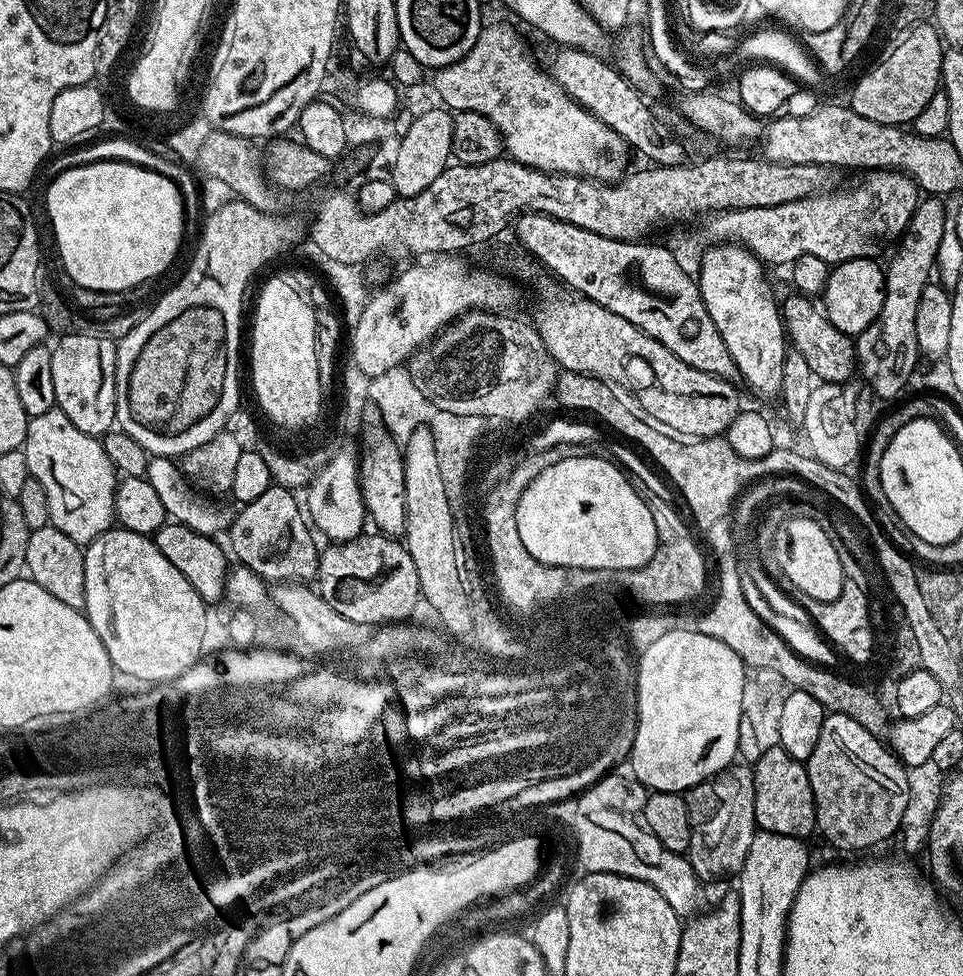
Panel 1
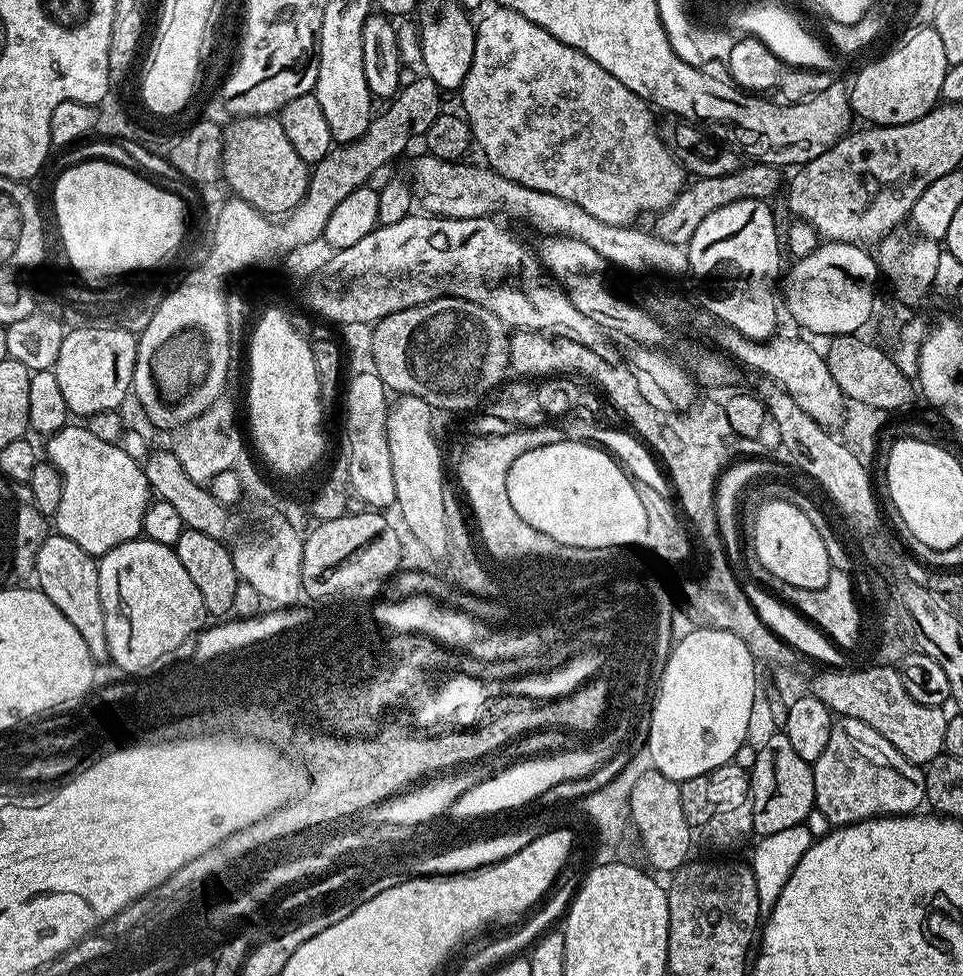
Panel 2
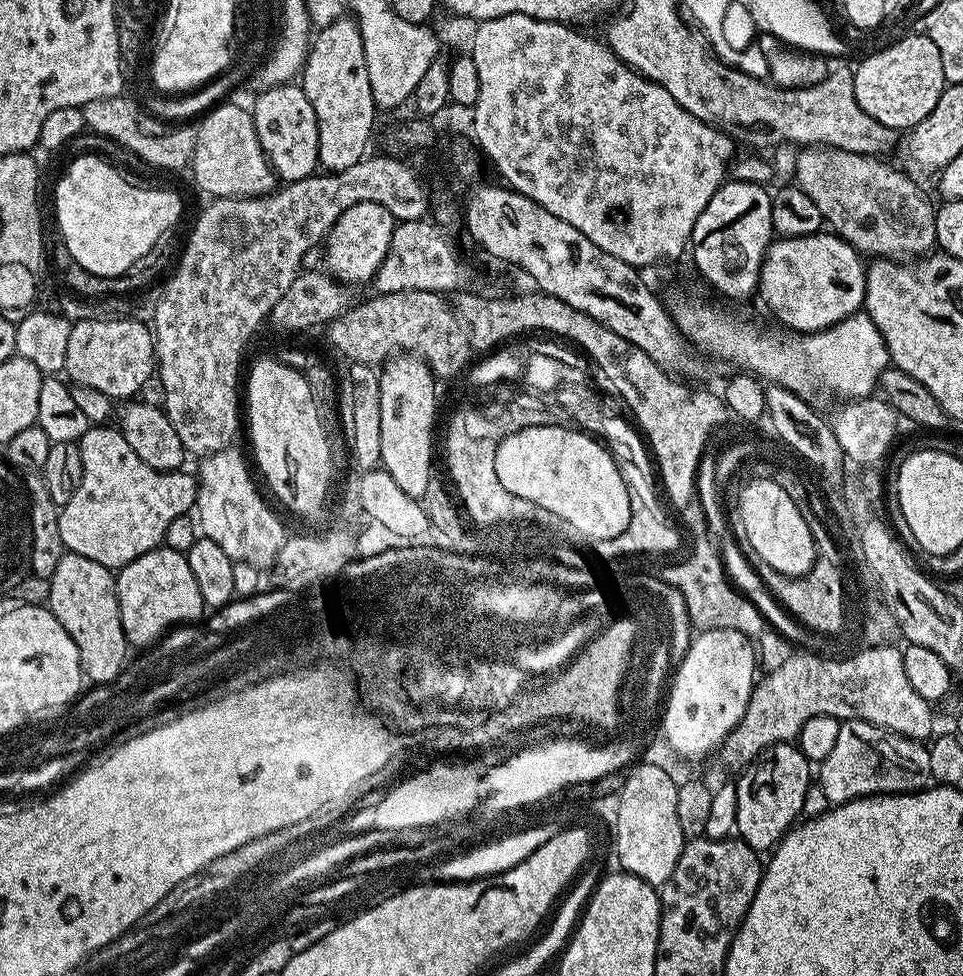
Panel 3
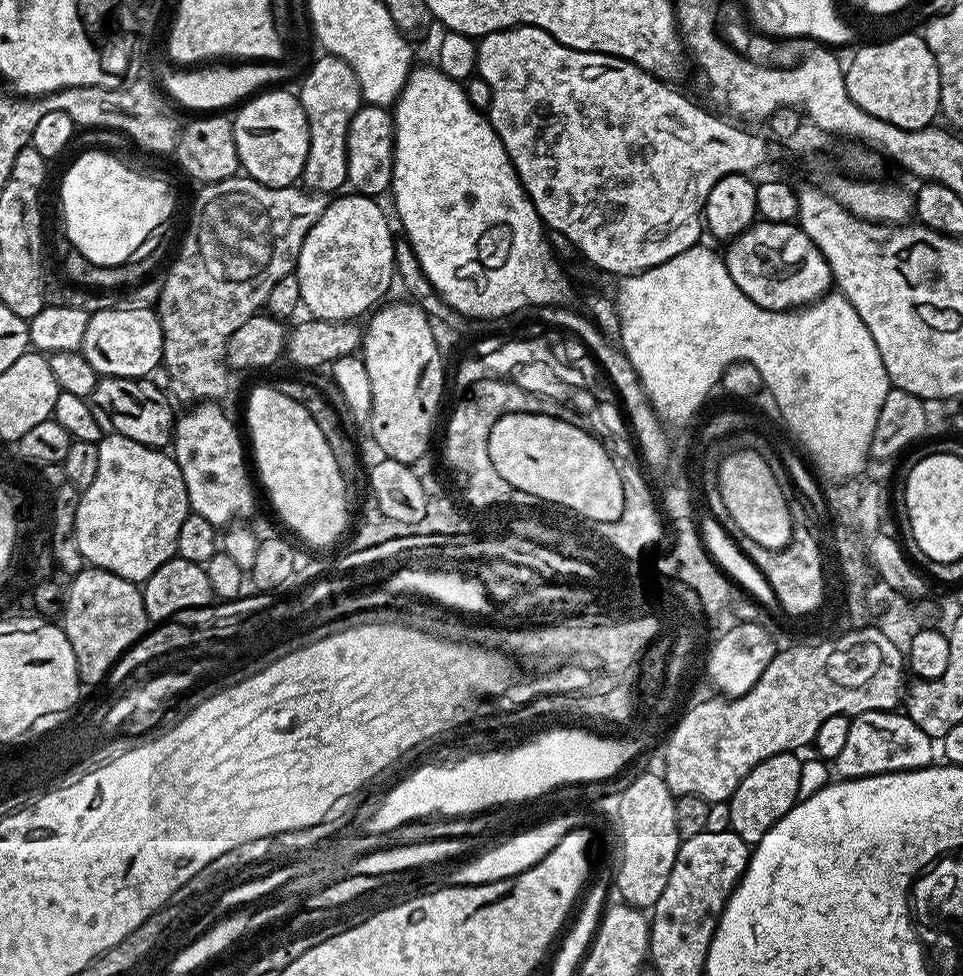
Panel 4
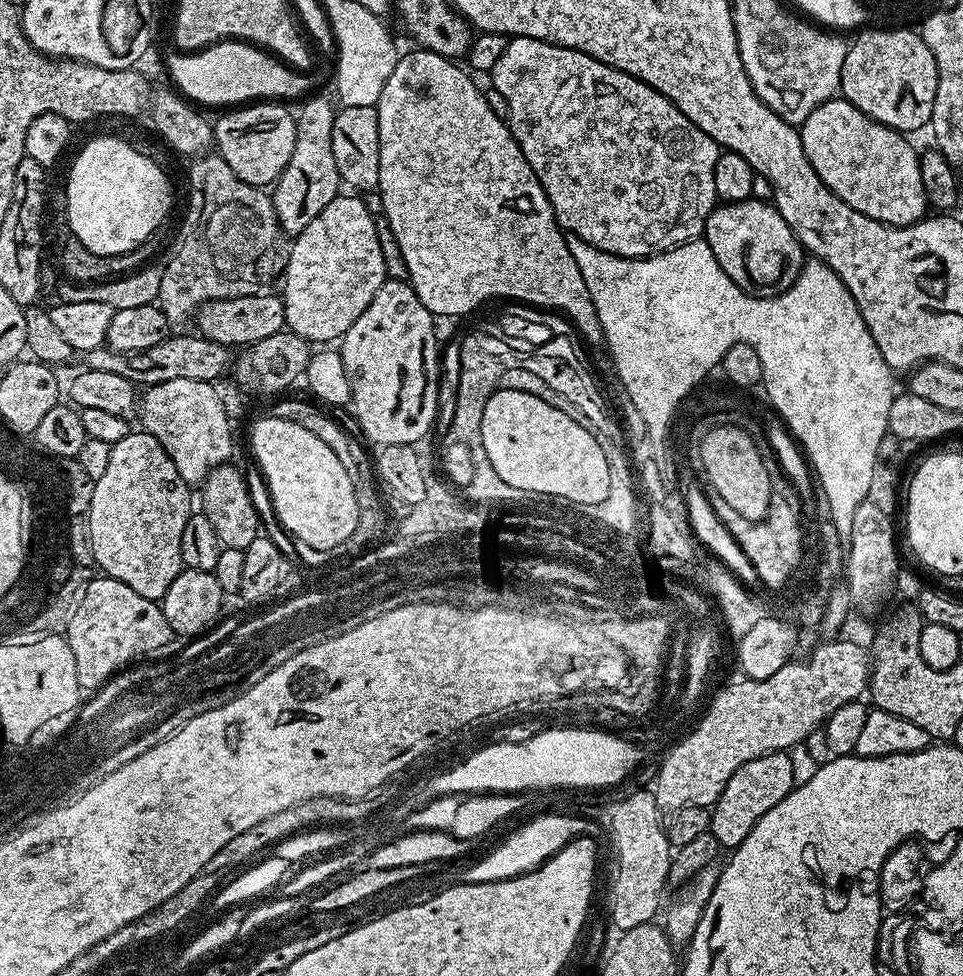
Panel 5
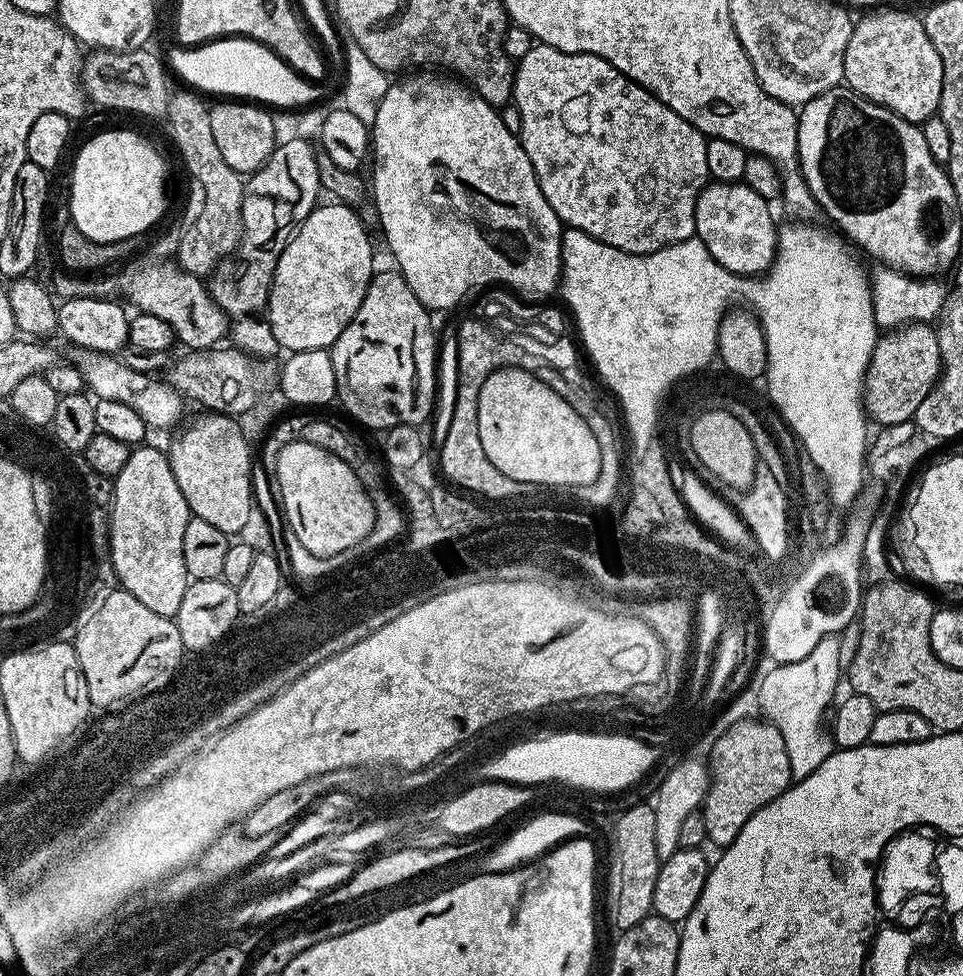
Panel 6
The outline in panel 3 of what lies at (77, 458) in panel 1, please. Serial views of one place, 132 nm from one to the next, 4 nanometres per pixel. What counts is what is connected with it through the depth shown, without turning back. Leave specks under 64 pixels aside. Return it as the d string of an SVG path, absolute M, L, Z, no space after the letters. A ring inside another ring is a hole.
M92 426L89 427L88 433L78 442L80 453L82 454L82 482L78 486L78 490L70 498L70 502L66 502L59 509L59 529L61 542L65 549L70 552L76 552L79 556L90 558L94 562L98 562L102 566L119 570L126 567L130 562L134 562L142 554L146 554L150 550L161 547L164 544L164 535L166 529L169 528L170 522L174 522L174 518L179 516L187 516L193 511L196 503L196 486L197 477L192 476L185 470L177 470L174 472L160 472L154 466L150 466L146 462L142 462L142 458L138 458L138 454L134 454L134 450L130 450L130 442L126 442L126 438L115 427L109 426Z

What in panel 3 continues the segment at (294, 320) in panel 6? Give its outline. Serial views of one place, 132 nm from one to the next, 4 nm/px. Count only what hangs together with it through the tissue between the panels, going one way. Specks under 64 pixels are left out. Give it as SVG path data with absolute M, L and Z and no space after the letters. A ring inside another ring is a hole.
M358 202L350 206L350 210L346 210L334 222L322 244L324 249L322 264L327 275L344 286L364 284L367 280L368 283L375 281L376 271L388 257L397 223L392 211L378 202Z

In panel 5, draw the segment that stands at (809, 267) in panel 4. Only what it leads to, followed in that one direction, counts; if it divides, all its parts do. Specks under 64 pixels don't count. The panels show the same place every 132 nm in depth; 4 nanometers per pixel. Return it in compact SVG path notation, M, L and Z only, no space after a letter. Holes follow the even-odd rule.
M755 198L733 200L713 208L704 223L703 239L708 241L718 266L747 292L749 296L780 296L798 278L806 263L806 249L800 239L790 230L786 218L771 203Z

